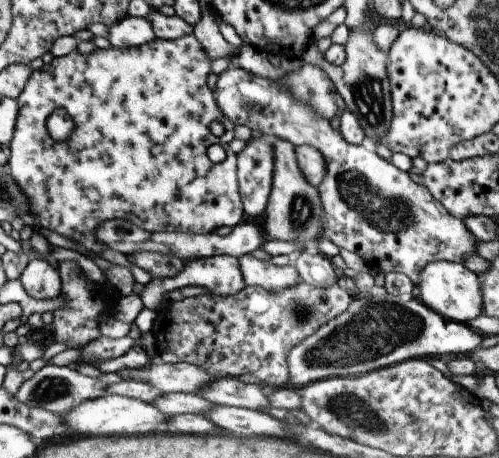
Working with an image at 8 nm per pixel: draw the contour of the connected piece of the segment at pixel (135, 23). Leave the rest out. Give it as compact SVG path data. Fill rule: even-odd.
M125 16L123 20L115 22L108 26L109 40L111 46L119 48L135 48L149 44L151 40L155 40L155 32L151 22L145 17Z

